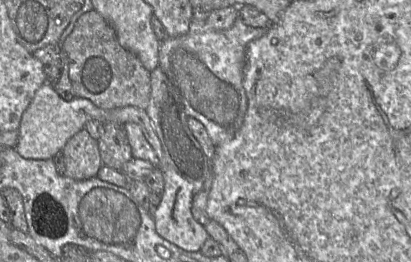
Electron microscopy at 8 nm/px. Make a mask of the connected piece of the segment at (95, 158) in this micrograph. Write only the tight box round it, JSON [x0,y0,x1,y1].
[63,129,103,180]

